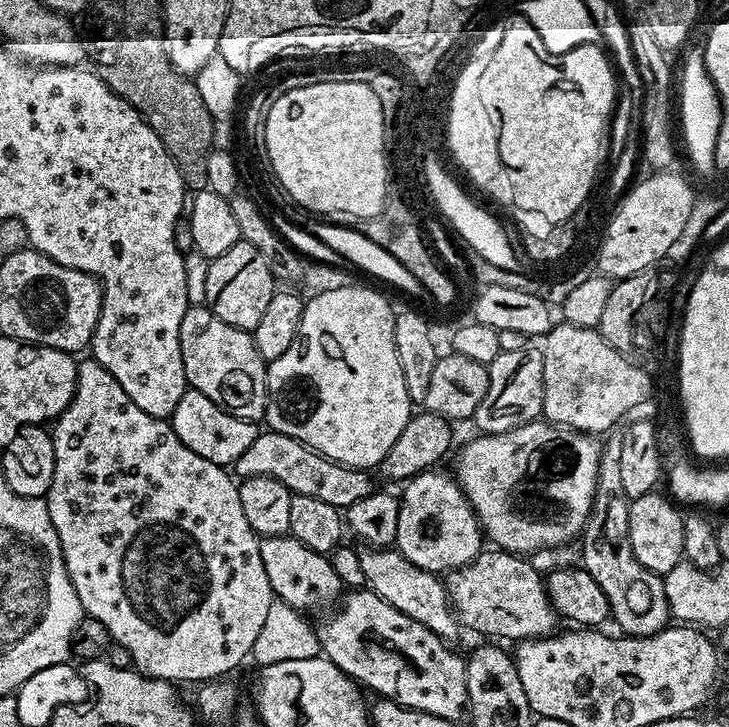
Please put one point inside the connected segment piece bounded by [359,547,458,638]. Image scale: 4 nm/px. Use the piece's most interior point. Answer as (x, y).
(423, 596)

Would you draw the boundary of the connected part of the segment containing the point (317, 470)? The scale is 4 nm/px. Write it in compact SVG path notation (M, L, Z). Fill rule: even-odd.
M264 430L257 434L254 443L246 449L246 454L242 454L242 458L236 460L234 472L240 478L273 476L278 478L278 482L282 482L282 486L286 486L293 494L307 494L310 498L330 502L330 506L341 510L354 506L354 502L366 498L374 490L371 471L348 468L286 434L271 430Z

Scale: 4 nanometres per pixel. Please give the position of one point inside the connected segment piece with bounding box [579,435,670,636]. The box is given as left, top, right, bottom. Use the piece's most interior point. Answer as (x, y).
(637, 597)

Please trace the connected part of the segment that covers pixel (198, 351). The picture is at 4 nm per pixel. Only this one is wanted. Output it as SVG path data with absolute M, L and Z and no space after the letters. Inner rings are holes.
M190 306L182 314L180 327L182 366L188 388L198 390L220 408L243 420L260 422L268 410L268 373L266 361L260 357L251 332L222 322L207 306Z

